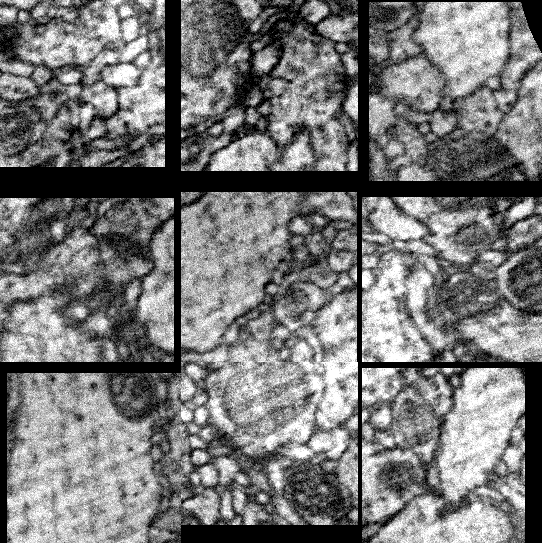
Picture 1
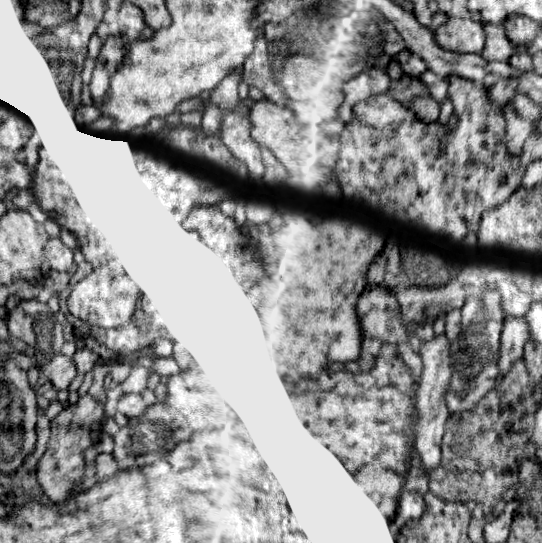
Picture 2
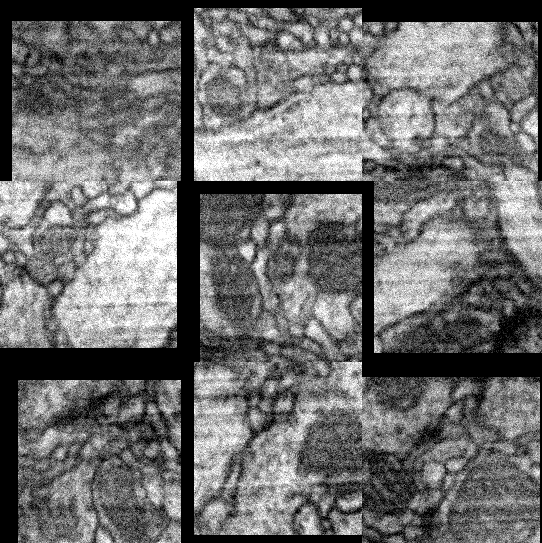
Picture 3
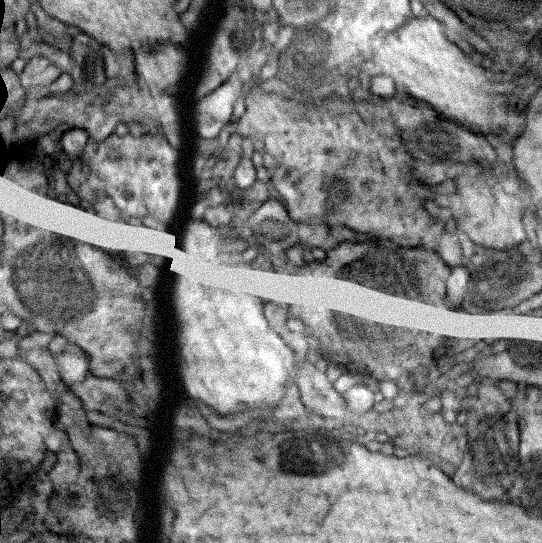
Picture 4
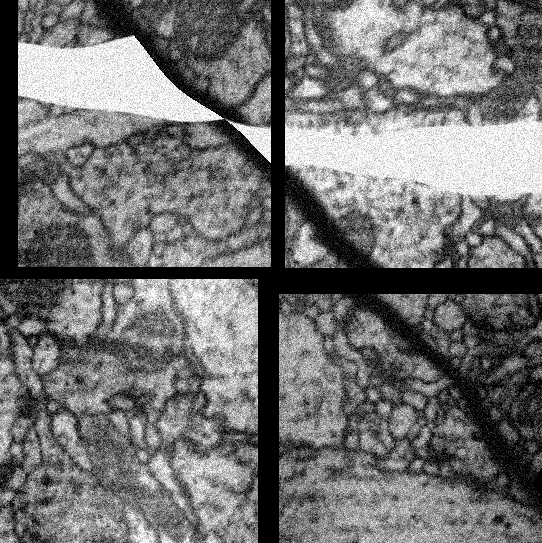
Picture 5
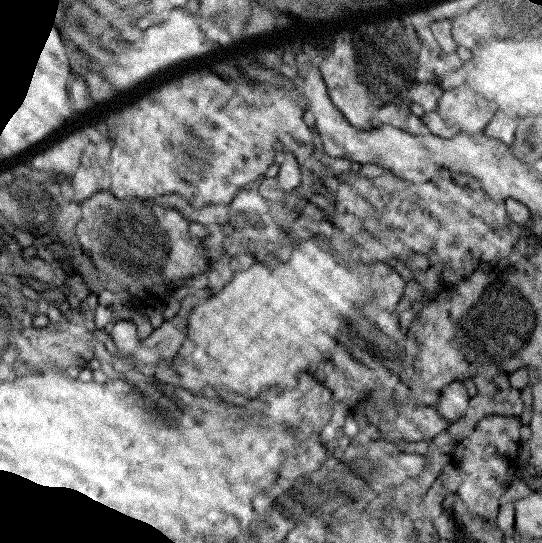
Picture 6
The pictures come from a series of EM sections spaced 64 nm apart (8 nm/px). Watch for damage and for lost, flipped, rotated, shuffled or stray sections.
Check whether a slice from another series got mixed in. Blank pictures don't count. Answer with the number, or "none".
none

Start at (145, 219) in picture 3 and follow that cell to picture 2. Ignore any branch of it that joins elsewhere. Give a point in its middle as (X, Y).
(308, 311)

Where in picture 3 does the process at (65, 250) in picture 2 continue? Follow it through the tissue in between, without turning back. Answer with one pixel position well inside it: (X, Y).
(433, 474)

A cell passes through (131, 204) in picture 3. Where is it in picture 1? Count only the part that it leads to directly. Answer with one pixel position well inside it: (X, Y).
(297, 224)

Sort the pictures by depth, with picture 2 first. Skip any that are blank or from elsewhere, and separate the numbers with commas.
2, 5, 6, 4, 1, 3

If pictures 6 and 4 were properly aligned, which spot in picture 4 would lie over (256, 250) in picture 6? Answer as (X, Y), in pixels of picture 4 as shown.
(252, 254)

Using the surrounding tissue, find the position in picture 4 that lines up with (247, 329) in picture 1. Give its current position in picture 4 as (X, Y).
(280, 309)

